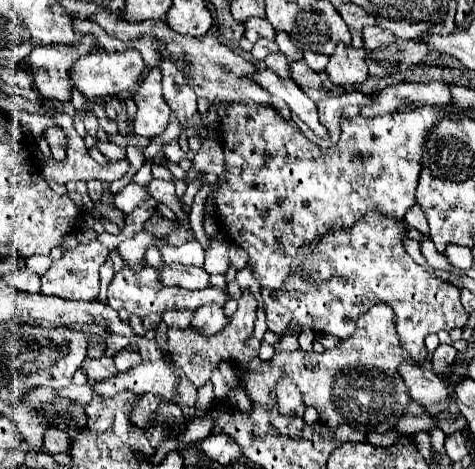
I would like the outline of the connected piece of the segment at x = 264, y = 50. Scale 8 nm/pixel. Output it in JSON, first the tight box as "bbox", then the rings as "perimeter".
{"bbox":[252,38,278,62],"perimeter":[[[260,38],[260,40],[254,44],[254,48],[252,48],[252,56],[254,56],[254,60],[262,62],[262,60],[264,60],[270,52],[274,52],[274,50],[278,50],[278,46],[276,46],[274,40],[264,40],[264,38]]]}

